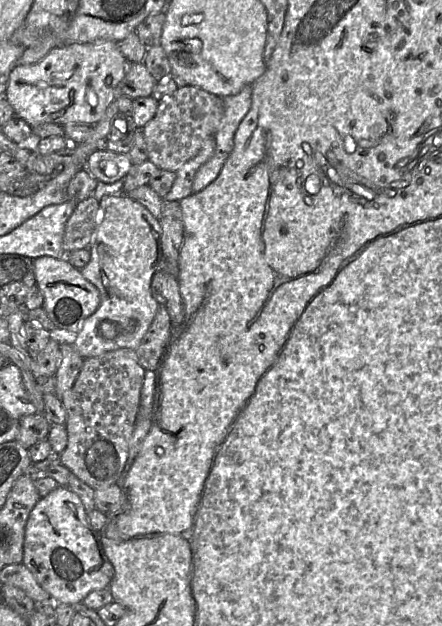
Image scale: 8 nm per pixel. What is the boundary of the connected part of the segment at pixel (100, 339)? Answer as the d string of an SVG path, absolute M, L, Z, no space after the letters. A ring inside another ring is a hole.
M126 194L105 195L100 199L99 204L100 217L88 248L91 258L80 272L98 289L100 304L97 310L84 321L82 328L76 334L63 336L62 340L73 344L84 359L120 348L135 350L139 346L159 307L151 293L152 277L156 271L166 270L159 219Z

